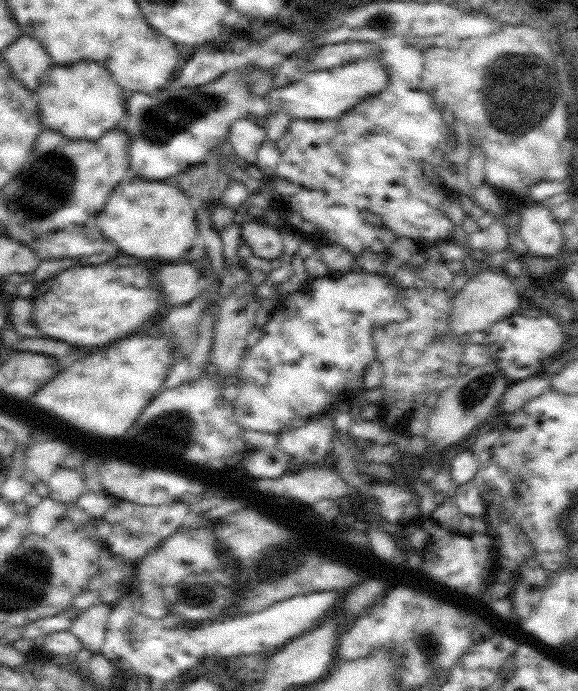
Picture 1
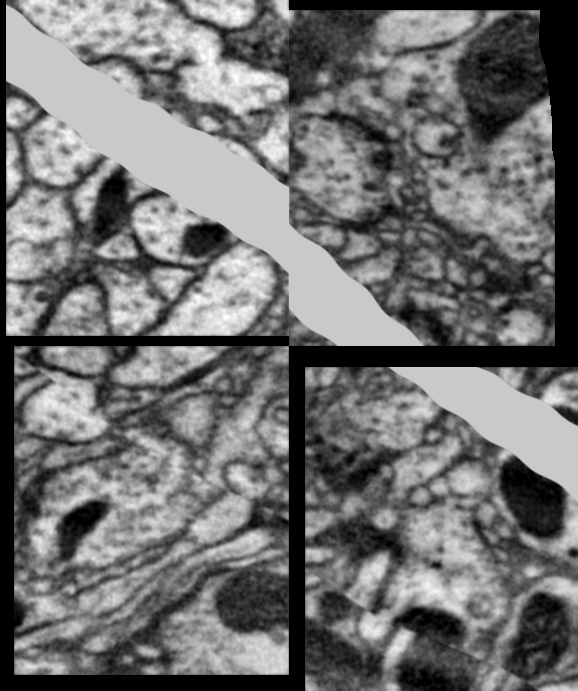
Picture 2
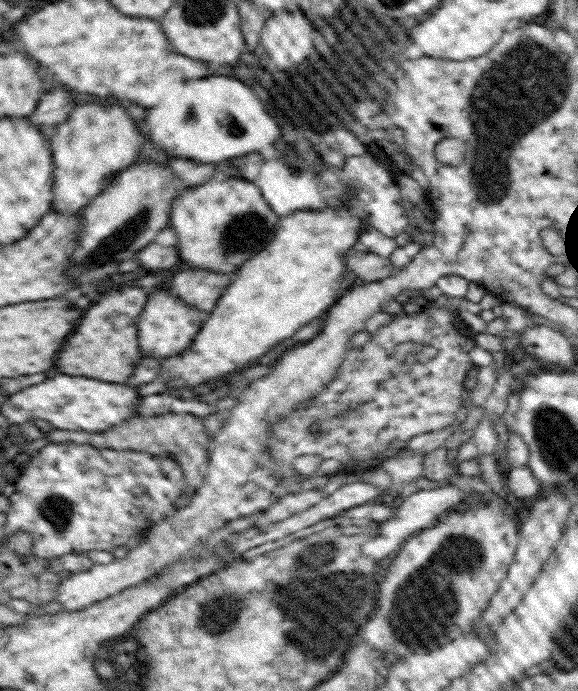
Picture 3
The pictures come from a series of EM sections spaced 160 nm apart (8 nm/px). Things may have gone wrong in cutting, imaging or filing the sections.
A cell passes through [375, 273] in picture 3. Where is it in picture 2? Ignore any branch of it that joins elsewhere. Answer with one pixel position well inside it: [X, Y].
[329, 235]

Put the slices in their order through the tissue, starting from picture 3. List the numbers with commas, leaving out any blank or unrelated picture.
3, 2, 1

